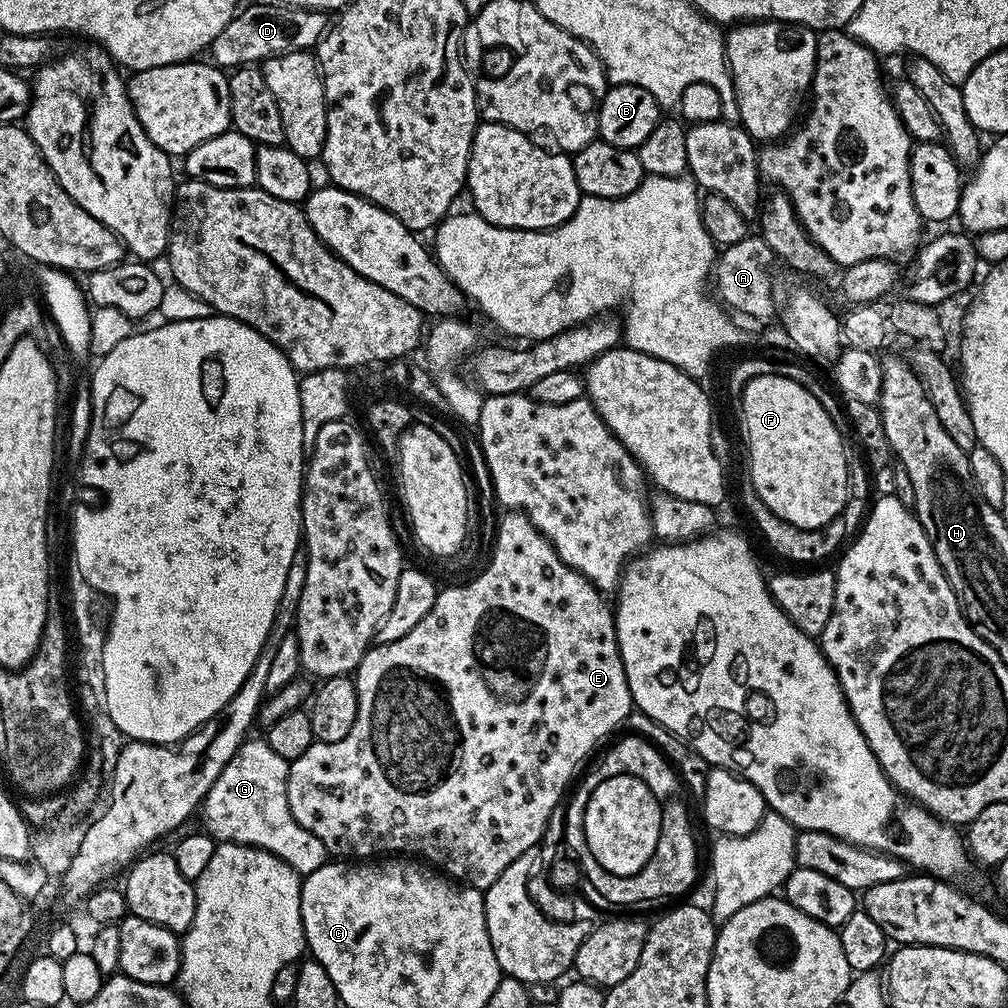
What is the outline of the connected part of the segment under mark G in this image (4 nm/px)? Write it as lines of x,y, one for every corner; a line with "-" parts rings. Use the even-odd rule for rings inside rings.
249,738
226,762
226,770
218,774
218,782
210,786
204,796
202,813
209,836
217,842
249,844
282,858
301,877
329,863
326,846
310,830
298,826
294,814
290,814
290,802
286,798
289,761
270,750
267,739

